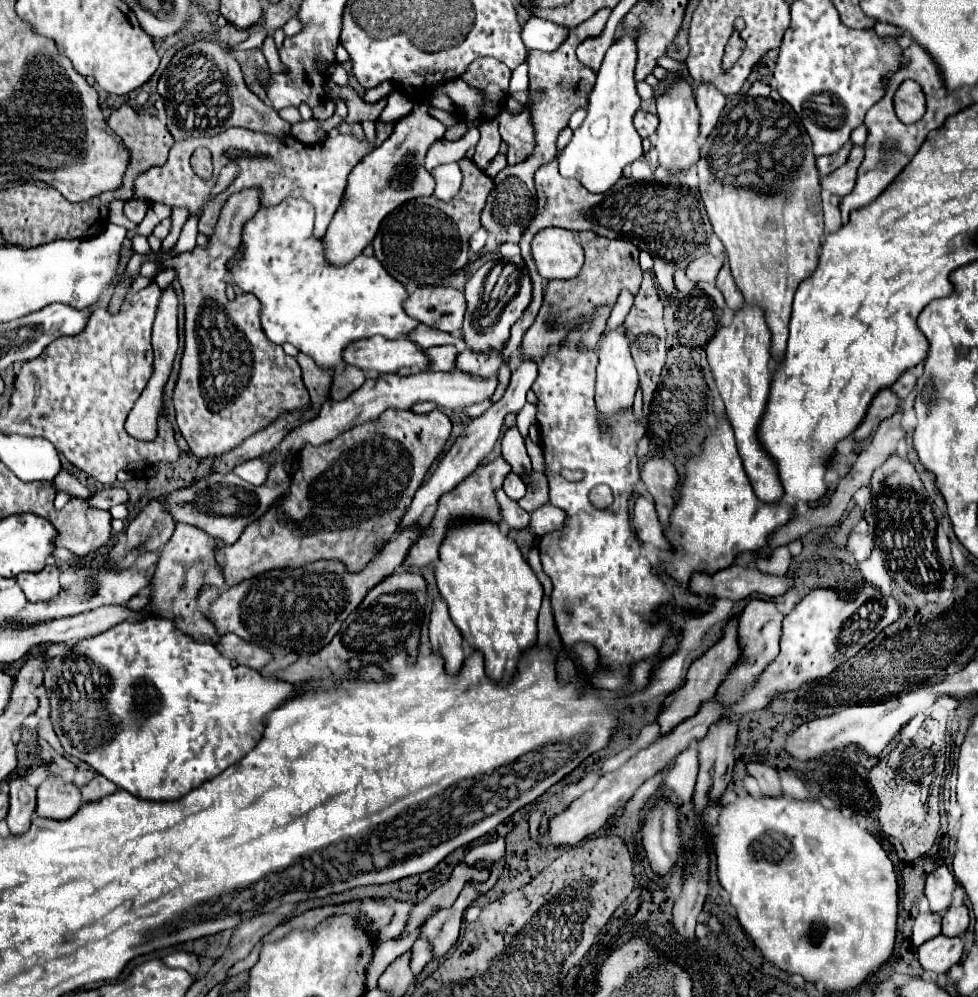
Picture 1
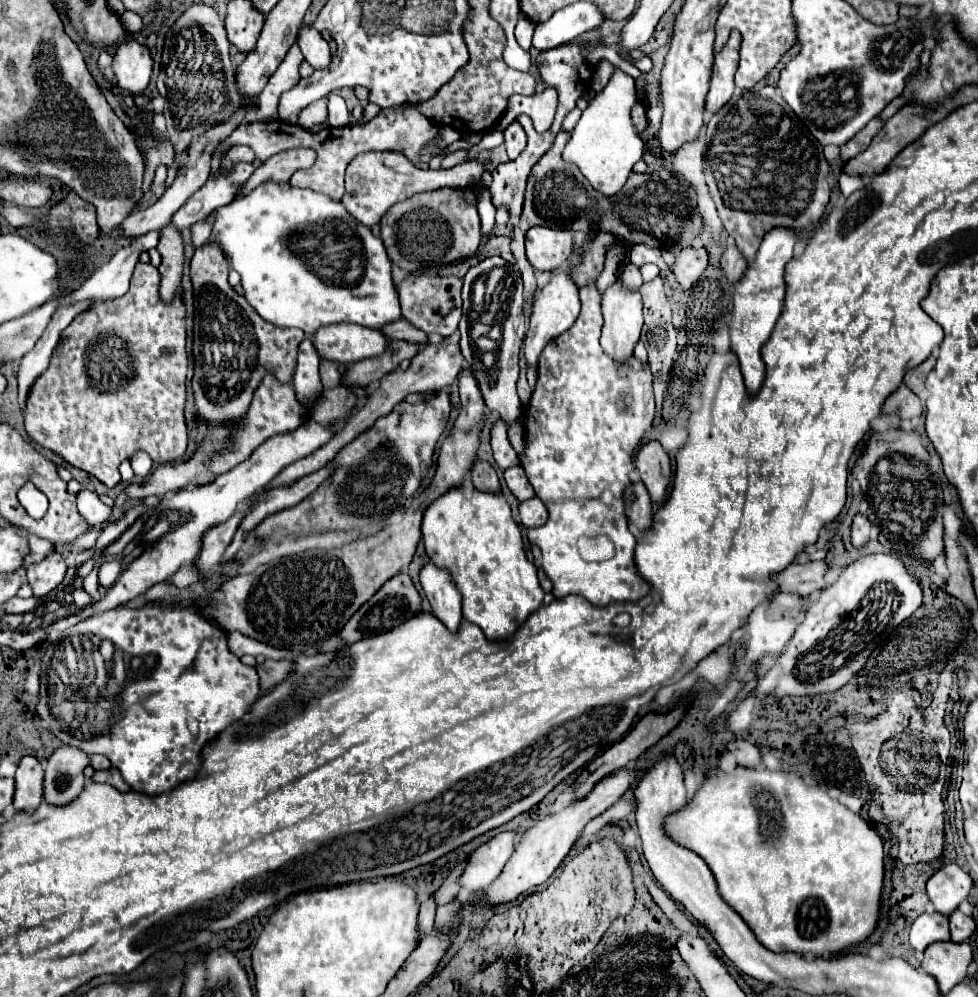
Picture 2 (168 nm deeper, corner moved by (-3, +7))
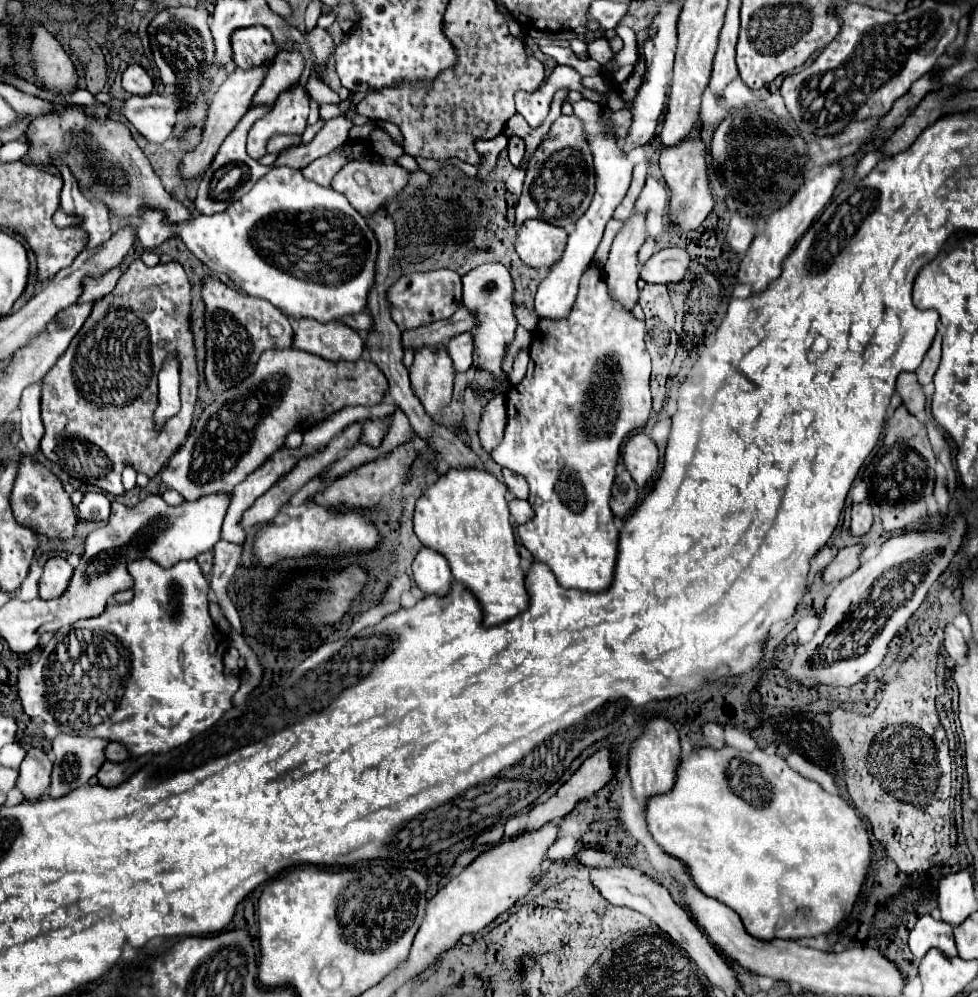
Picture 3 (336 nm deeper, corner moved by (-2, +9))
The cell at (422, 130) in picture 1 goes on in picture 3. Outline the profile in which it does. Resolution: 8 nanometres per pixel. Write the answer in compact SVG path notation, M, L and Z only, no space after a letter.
M364 159L364 161L350 161L346 163L338 175L332 181L332 189L336 189L338 193L342 193L348 203L362 213L364 217L374 215L378 211L378 207L386 205L390 199L394 199L410 181L410 173L400 167L398 163L386 163L386 161L372 161L372 159Z

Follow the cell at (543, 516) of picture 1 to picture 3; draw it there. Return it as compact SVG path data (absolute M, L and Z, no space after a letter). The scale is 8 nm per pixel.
M514 499L510 503L510 515L512 515L516 525L522 525L522 523L528 523L534 517L534 509L532 509L532 505L528 501Z

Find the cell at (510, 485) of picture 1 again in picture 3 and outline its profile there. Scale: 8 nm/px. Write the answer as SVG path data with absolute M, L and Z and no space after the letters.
M504 471L504 483L514 493L514 497L518 497L518 499L526 499L528 493L530 493L526 479L516 475L514 471Z

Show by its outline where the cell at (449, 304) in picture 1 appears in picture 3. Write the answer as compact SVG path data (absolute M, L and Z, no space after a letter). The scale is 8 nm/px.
M450 269L402 275L388 289L388 299L392 303L392 319L402 331L426 327L434 321L448 319L462 305L462 279L456 271L450 271Z

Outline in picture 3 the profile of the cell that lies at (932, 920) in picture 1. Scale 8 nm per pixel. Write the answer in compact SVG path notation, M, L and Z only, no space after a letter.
M922 915L916 921L916 925L910 929L908 945L910 945L916 959L922 959L926 955L926 951L932 947L940 949L948 957L958 955L956 945L954 945L952 925L938 921L932 915Z

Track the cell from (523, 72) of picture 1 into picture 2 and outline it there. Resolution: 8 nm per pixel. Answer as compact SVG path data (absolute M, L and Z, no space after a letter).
M519 13L519 23L515 27L515 37L517 37L517 43L523 47L523 49L531 49L531 39L533 39L533 31L535 31L535 23L531 23L523 13Z

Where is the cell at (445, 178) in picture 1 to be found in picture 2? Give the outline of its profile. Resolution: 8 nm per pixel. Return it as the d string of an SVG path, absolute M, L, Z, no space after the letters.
M495 129L493 133L485 133L483 139L481 139L481 143L475 145L475 147L471 147L471 151L469 151L469 159L475 159L477 153L495 149L495 147L499 147L499 145L503 145L503 131L501 131L501 129Z

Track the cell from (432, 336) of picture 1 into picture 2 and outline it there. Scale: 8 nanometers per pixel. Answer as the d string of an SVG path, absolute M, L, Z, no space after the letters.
M399 319L399 321L393 321L389 325L383 325L383 329L379 329L385 337L389 339L405 339L405 341L411 341L411 343L423 343L427 341L427 335L415 327L411 327L407 321Z

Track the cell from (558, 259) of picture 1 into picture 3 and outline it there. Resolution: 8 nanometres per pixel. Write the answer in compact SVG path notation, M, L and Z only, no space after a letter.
M530 219L522 223L516 237L516 251L520 259L534 267L552 267L562 257L568 233L562 227L542 223L540 219Z

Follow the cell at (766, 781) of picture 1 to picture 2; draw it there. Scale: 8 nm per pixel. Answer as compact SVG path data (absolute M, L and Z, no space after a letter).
M735 739L735 741L729 741L727 745L727 751L735 755L737 759L737 765L743 765L743 767L757 767L761 765L761 753L755 745L743 741L743 739Z

